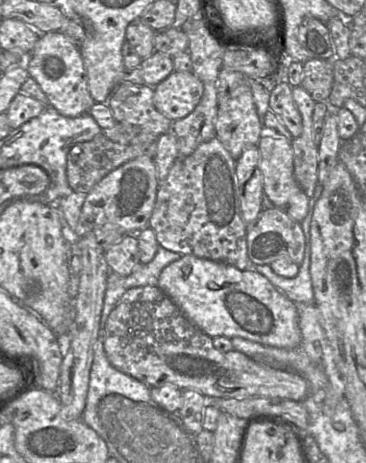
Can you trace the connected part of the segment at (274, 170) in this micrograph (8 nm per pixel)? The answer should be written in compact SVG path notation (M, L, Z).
M280 133L275 135L261 137L257 143L259 149L259 168L263 177L263 193L267 197L274 207L282 208L296 221L303 220L308 211L312 197L308 197L306 193L297 184L293 173L293 149L291 145L292 137L286 137Z

